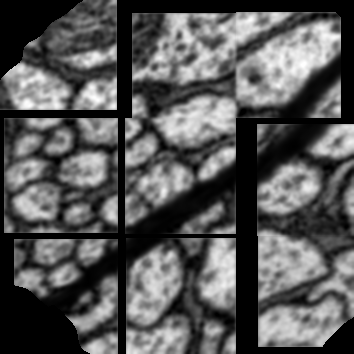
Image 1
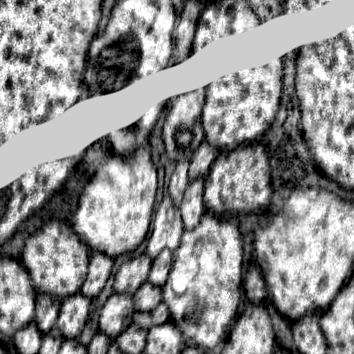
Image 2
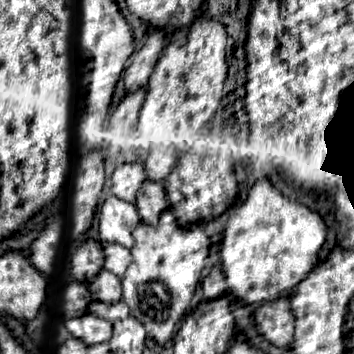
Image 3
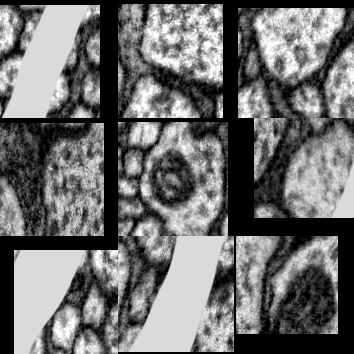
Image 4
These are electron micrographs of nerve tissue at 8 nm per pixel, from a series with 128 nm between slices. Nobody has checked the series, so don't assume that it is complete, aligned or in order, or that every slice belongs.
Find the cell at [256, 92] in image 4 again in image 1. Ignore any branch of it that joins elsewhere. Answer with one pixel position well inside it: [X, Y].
[157, 281]

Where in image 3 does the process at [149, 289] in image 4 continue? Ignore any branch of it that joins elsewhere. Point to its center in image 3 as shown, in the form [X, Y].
[143, 65]

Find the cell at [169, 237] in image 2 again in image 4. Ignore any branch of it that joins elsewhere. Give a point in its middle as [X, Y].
[145, 130]

